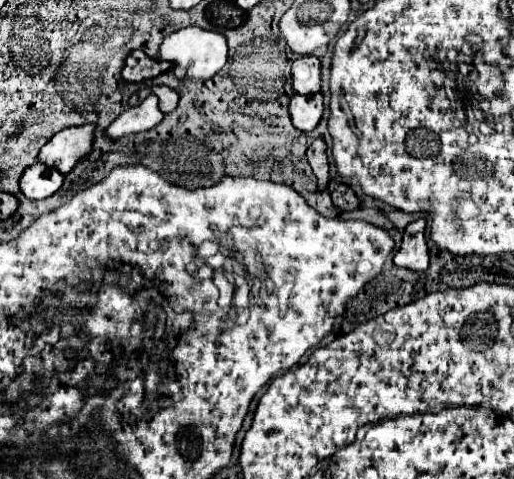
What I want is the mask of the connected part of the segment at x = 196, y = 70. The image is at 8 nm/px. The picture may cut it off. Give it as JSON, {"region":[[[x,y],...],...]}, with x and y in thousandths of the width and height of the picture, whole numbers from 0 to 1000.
{"region":[[[364,54],[352,63],[333,67],[329,75],[317,79],[309,92],[309,113],[305,125],[329,129],[333,134],[333,154],[344,167],[407,167],[414,163],[438,134],[442,134],[442,84],[430,67],[399,63],[387,54]]]}

